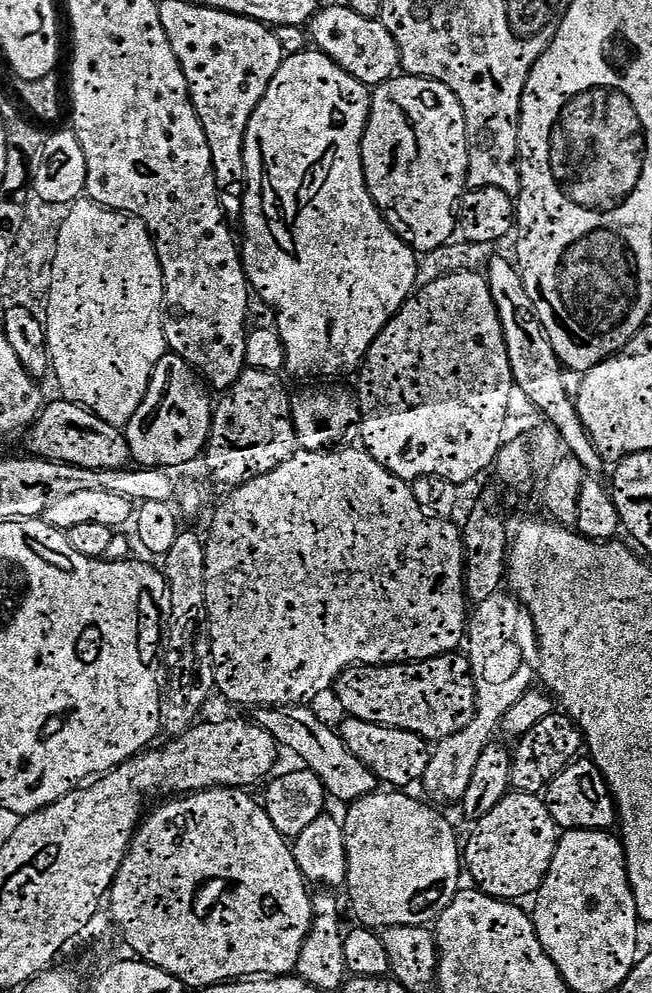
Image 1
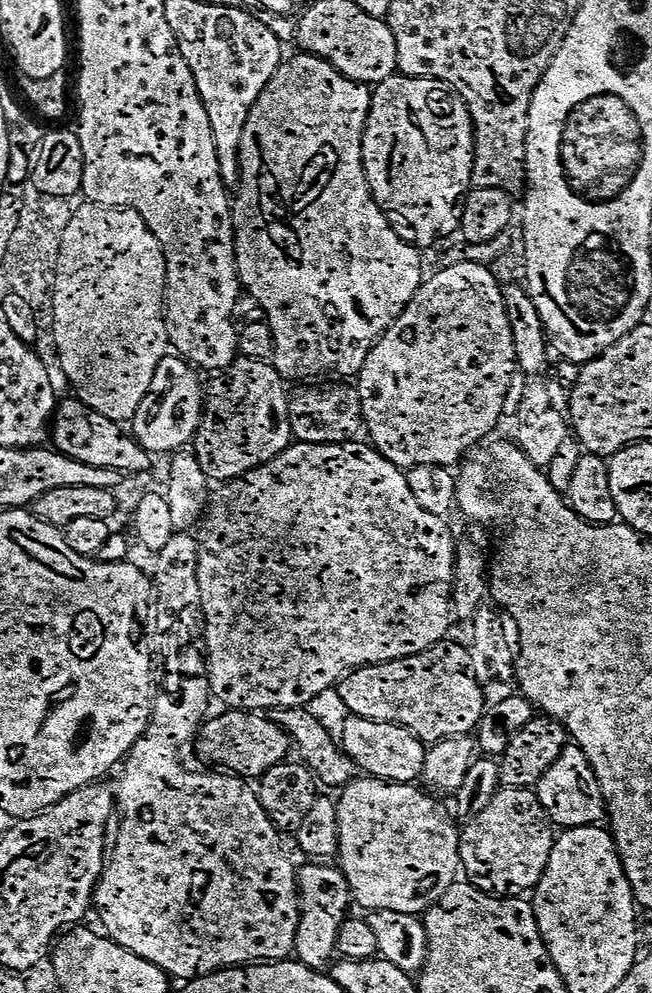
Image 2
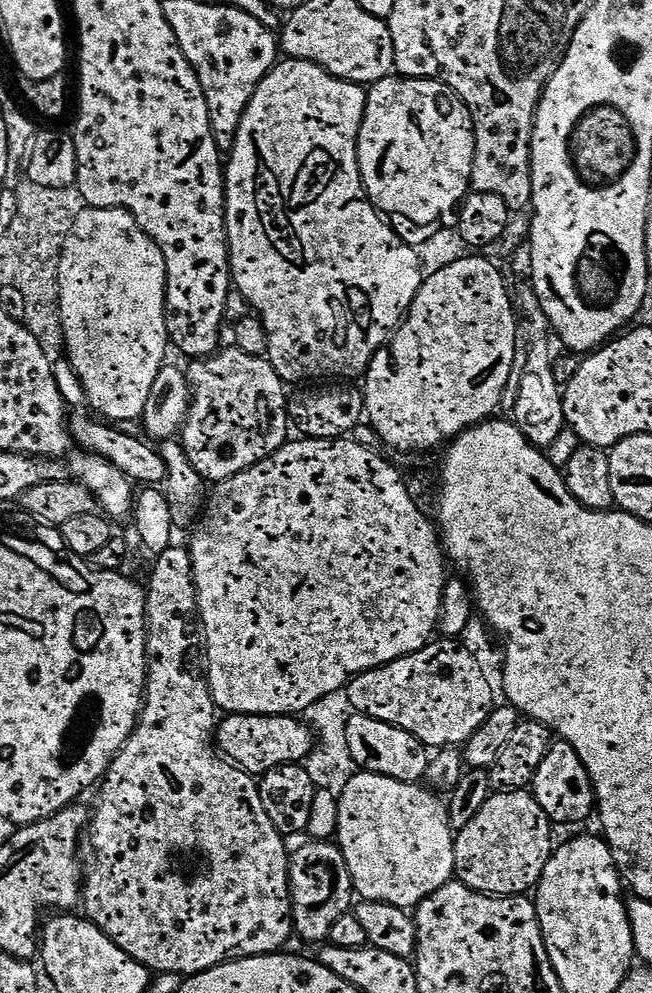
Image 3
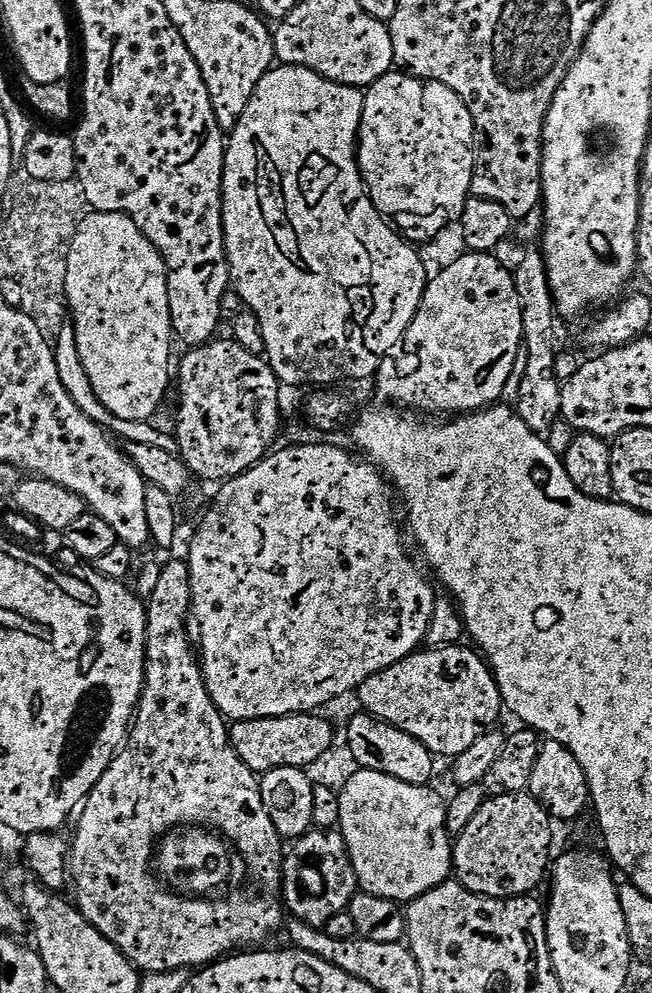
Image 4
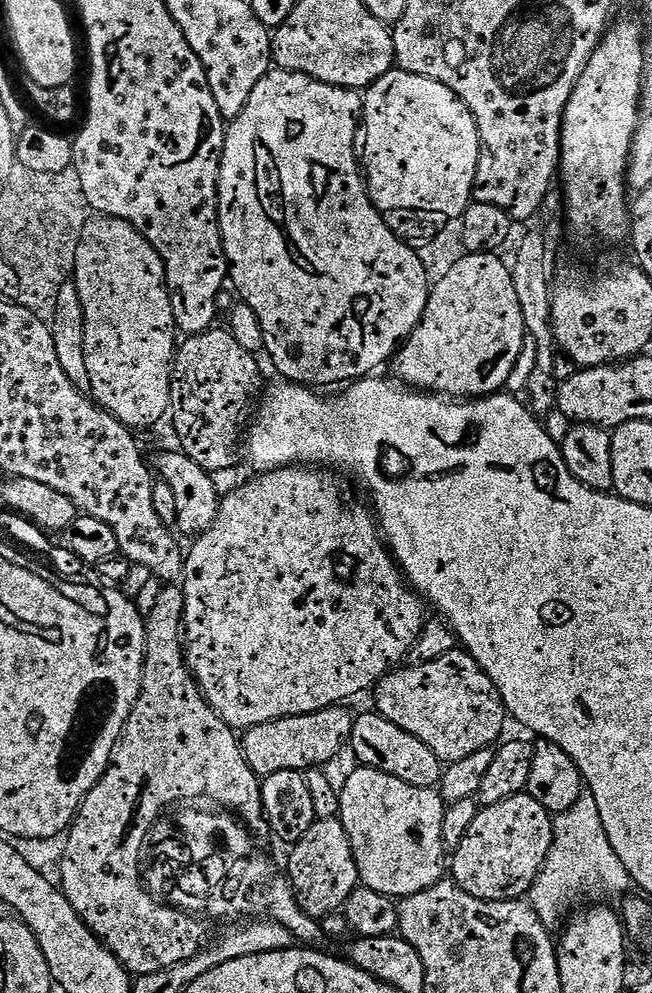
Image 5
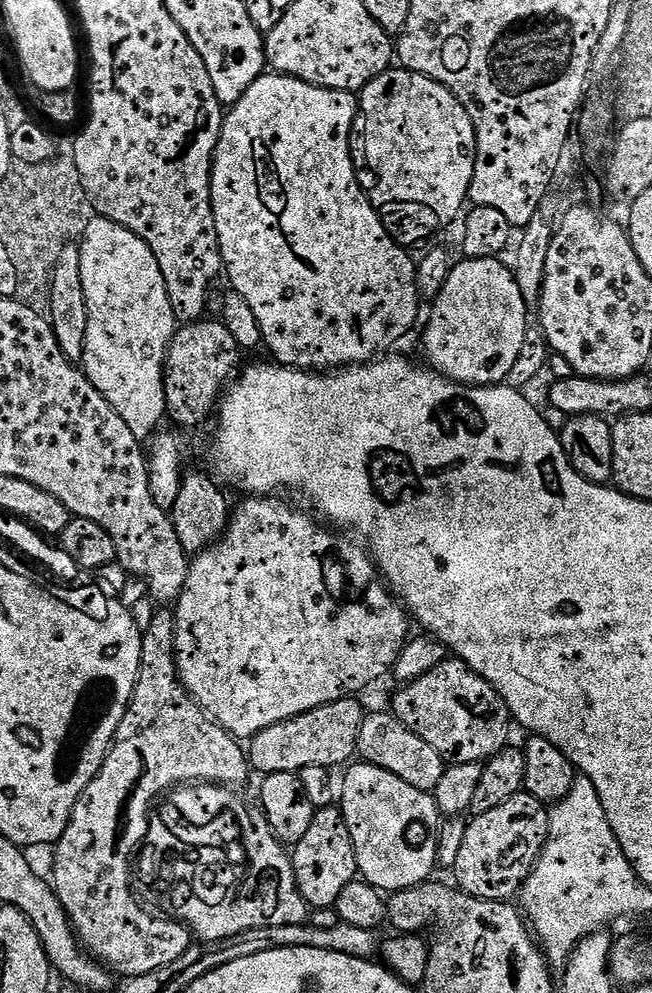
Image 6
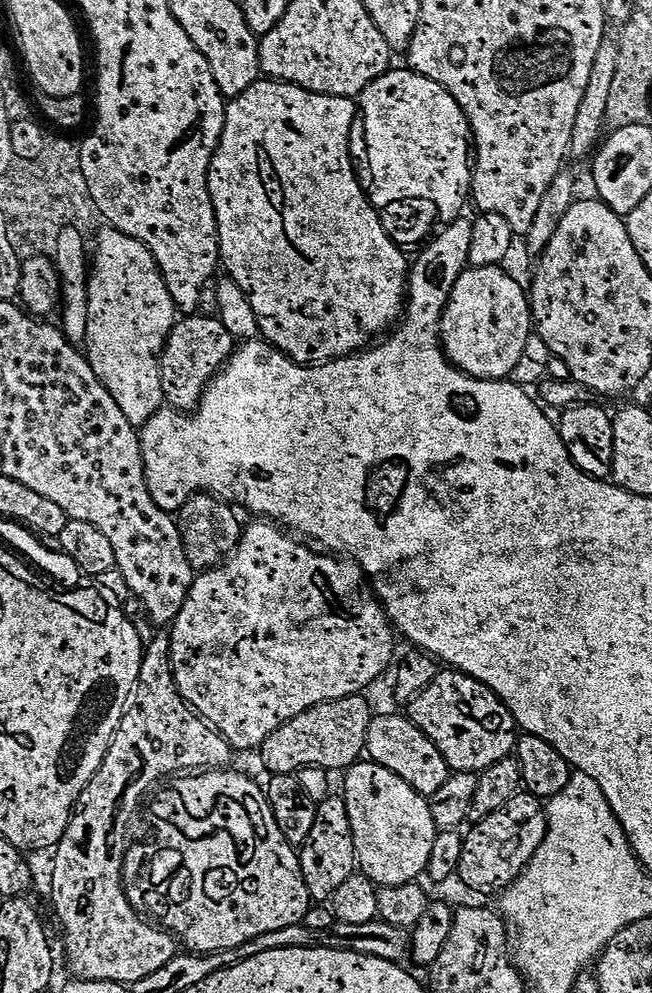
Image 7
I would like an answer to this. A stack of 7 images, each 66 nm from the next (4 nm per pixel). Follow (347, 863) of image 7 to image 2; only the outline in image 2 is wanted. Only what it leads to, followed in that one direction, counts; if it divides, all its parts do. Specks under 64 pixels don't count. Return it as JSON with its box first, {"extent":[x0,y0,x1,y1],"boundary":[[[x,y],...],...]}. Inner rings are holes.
{"extent":[294,862,353,970],"boundary":[[[308,862],[305,868],[301,867],[298,872],[298,887],[300,890],[300,921],[298,922],[294,956],[308,968],[324,970],[337,959],[339,930],[350,916],[348,904],[353,903],[352,891],[348,889],[346,878],[339,867],[328,862]]]}

